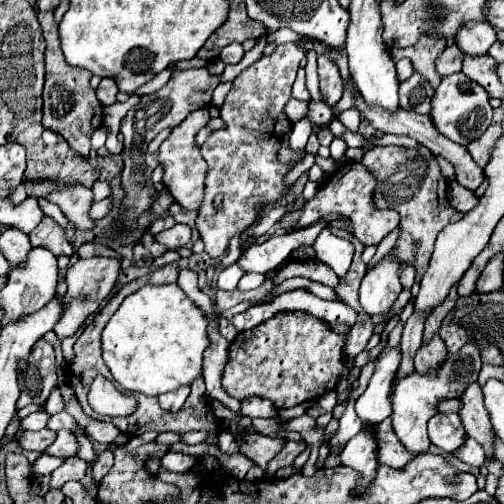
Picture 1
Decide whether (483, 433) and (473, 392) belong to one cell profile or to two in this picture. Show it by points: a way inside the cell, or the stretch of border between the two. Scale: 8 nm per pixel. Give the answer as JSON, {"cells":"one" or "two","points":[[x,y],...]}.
{"cells":"one","points":[[481,413]]}

